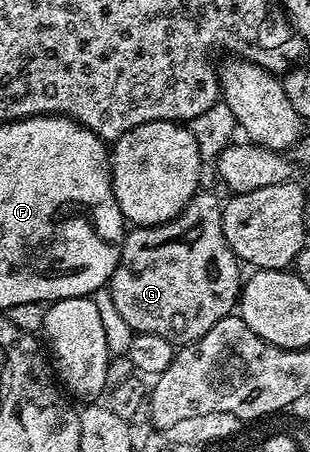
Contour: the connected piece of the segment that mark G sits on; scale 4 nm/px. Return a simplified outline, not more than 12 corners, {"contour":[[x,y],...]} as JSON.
{"contour":[[221,200],[124,235],[109,281],[135,334],[174,346],[236,311]]}

